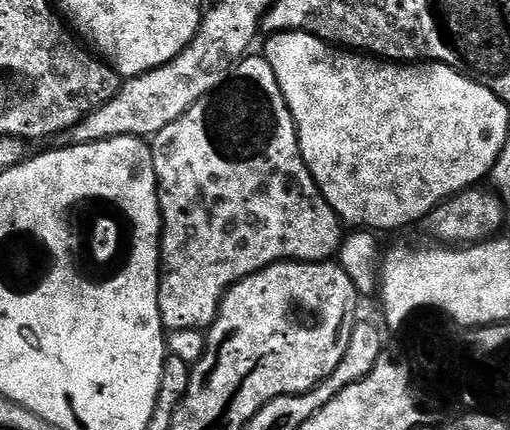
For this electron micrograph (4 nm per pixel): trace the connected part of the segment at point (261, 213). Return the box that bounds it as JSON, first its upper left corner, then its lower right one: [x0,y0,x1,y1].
[151,55,343,330]

